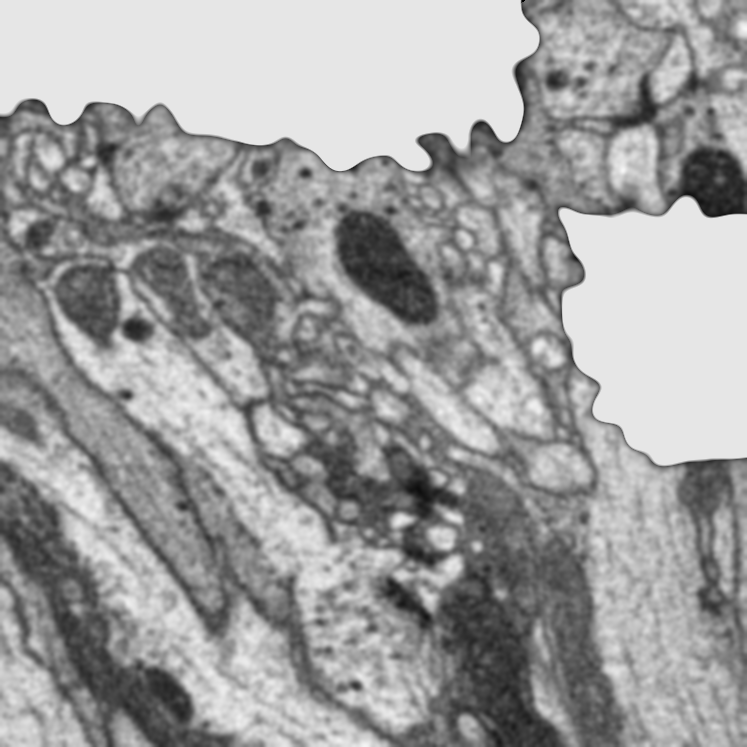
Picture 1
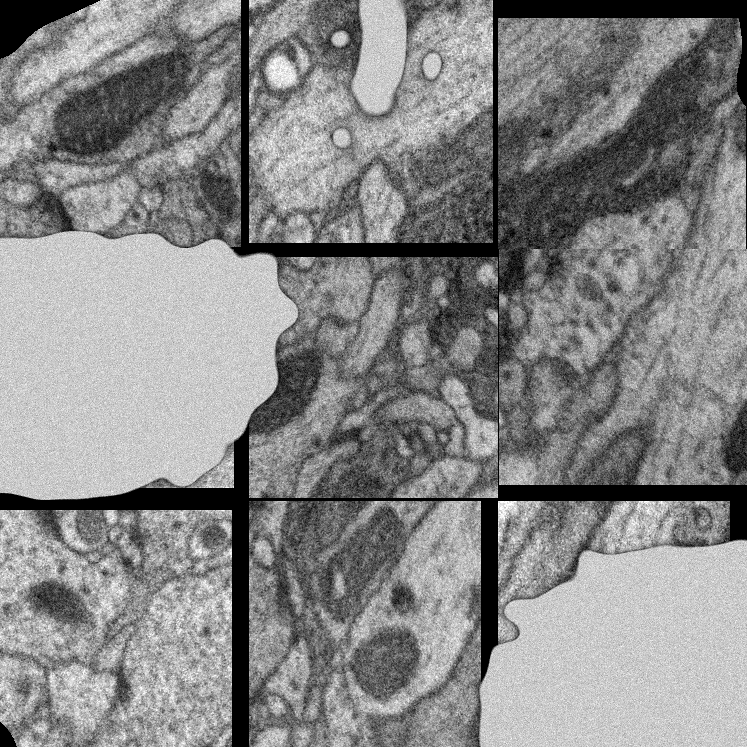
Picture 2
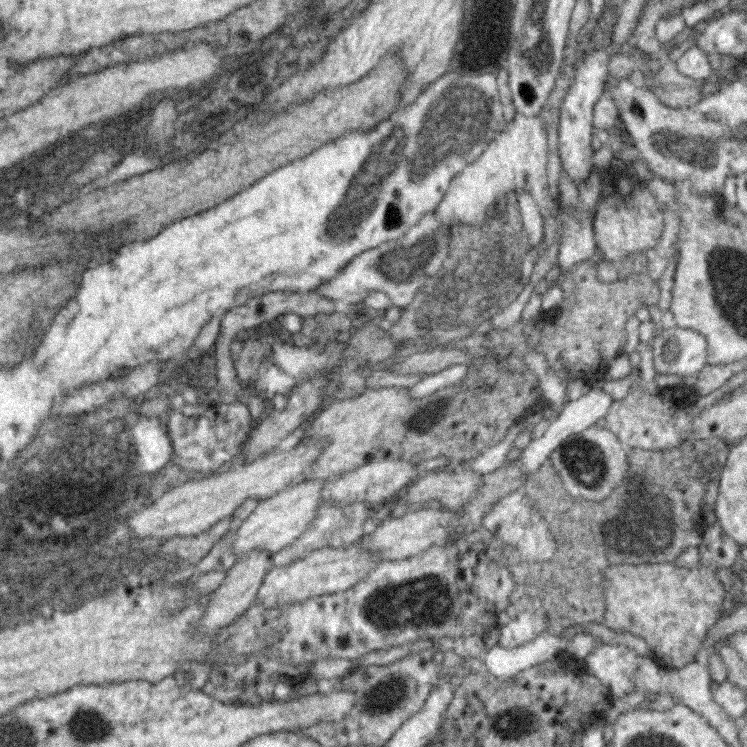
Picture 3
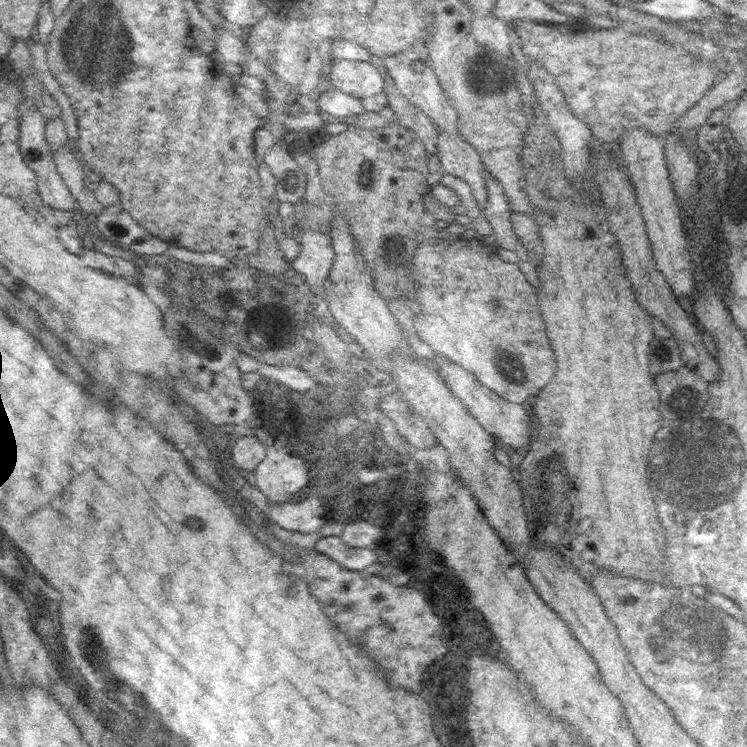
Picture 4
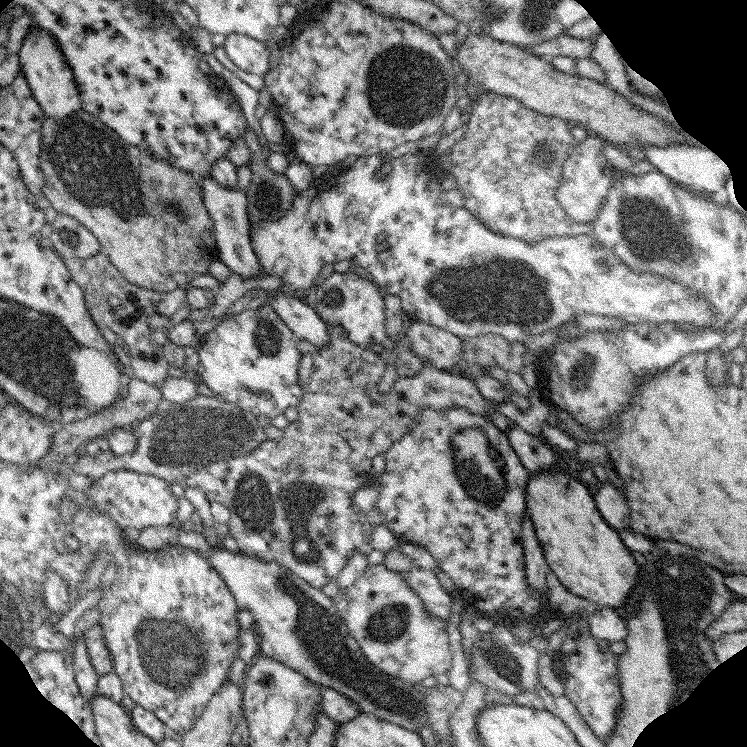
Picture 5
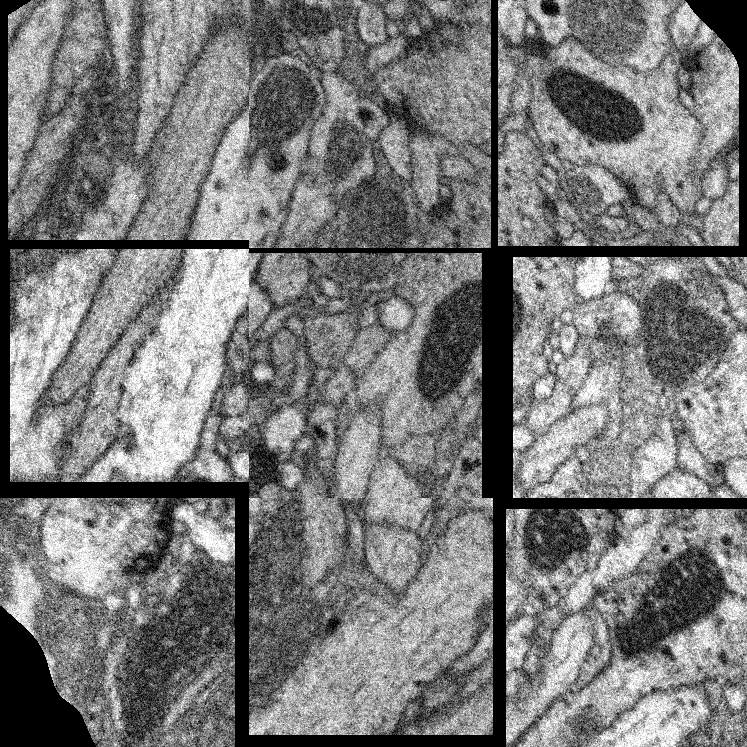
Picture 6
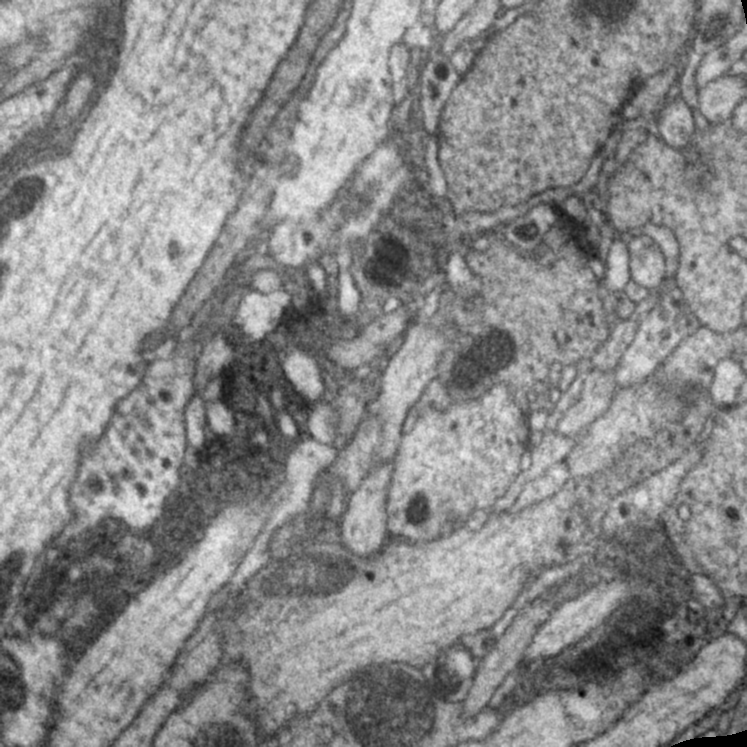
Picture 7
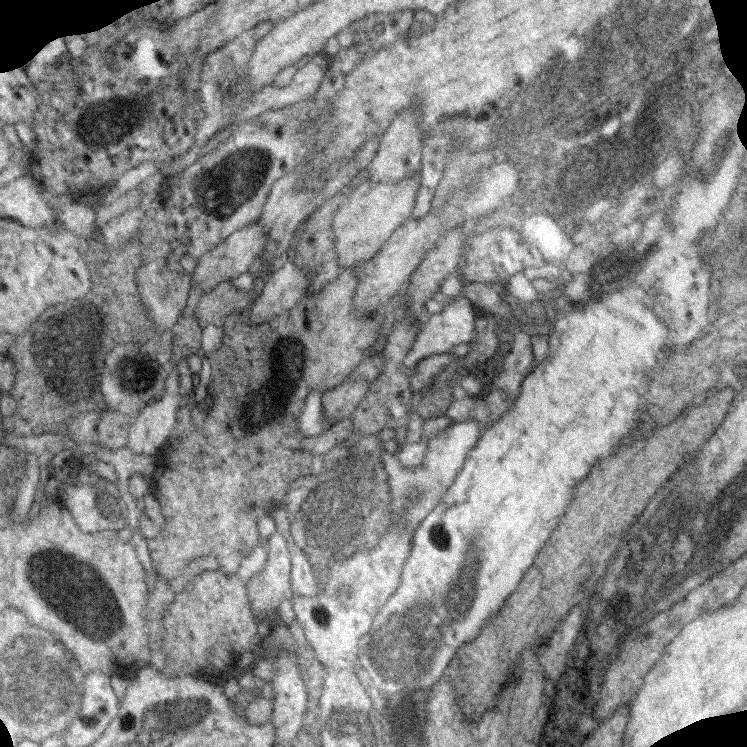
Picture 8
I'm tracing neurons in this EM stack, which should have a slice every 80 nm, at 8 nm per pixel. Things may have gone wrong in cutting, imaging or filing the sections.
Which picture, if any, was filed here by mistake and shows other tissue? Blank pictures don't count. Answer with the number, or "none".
5

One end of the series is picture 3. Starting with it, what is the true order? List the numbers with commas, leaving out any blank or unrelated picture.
3, 8, 6, 1, 2, 7, 4

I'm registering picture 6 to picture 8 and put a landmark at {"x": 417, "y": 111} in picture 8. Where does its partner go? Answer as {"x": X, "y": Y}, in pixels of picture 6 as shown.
{"x": 391, "y": 613}

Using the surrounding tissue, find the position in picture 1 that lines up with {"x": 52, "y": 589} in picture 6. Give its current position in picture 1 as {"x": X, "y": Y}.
{"x": 386, "y": 738}

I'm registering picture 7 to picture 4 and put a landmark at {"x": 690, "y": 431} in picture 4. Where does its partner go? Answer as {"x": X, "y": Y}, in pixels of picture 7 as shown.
{"x": 418, "y": 692}

